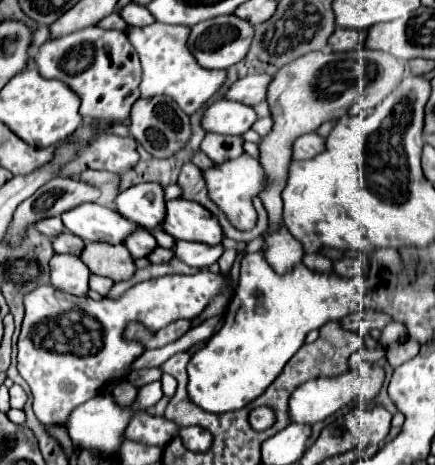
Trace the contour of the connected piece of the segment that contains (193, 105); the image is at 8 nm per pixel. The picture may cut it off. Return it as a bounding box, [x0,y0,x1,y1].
[124,23,226,115]

